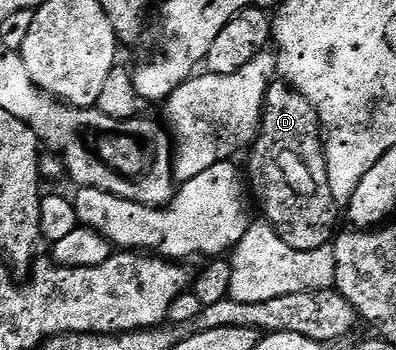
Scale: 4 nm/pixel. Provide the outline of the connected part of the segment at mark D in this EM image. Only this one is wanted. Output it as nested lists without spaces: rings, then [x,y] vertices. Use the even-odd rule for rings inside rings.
[[[273,79],[269,82],[269,89],[265,92],[265,106],[261,108],[261,127],[257,134],[256,141],[251,146],[253,154],[249,157],[249,173],[247,169],[247,181],[251,186],[251,193],[257,196],[257,201],[261,204],[261,209],[265,212],[264,220],[273,226],[274,231],[279,235],[279,239],[283,239],[283,243],[287,243],[287,247],[295,247],[299,251],[313,251],[315,249],[324,249],[332,242],[335,236],[335,228],[333,229],[333,208],[335,202],[333,192],[329,186],[327,179],[327,167],[325,166],[325,147],[323,144],[323,134],[320,124],[317,120],[317,112],[311,107],[311,103],[305,100],[303,94],[293,88],[283,80]]]

